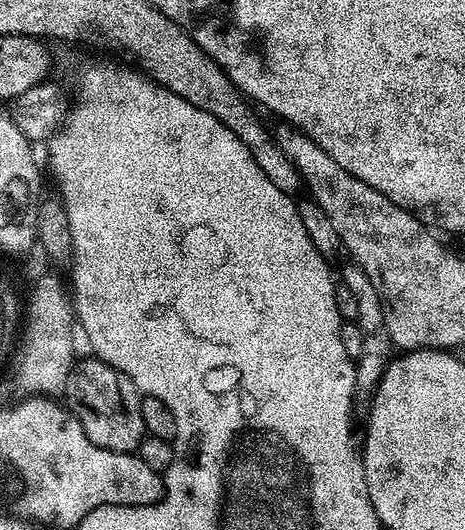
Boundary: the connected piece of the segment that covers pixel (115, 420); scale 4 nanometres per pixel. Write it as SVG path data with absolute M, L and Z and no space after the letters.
M87 356L75 361L72 372L66 381L64 402L69 410L78 417L88 440L100 448L108 448L112 452L132 454L146 437L144 416L140 416L142 398L136 384L128 380L116 368L112 368L104 360Z

